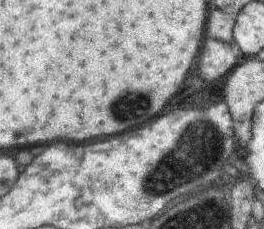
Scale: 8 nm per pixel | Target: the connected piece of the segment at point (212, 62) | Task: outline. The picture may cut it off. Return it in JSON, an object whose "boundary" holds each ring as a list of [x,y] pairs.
{"boundary":[[[206,37],[205,46],[202,47],[202,55],[199,57],[200,65],[198,65],[204,81],[208,81],[208,83],[218,81],[218,79],[226,77],[226,73],[230,69],[236,67],[238,59],[232,51],[232,46],[230,43]]]}

